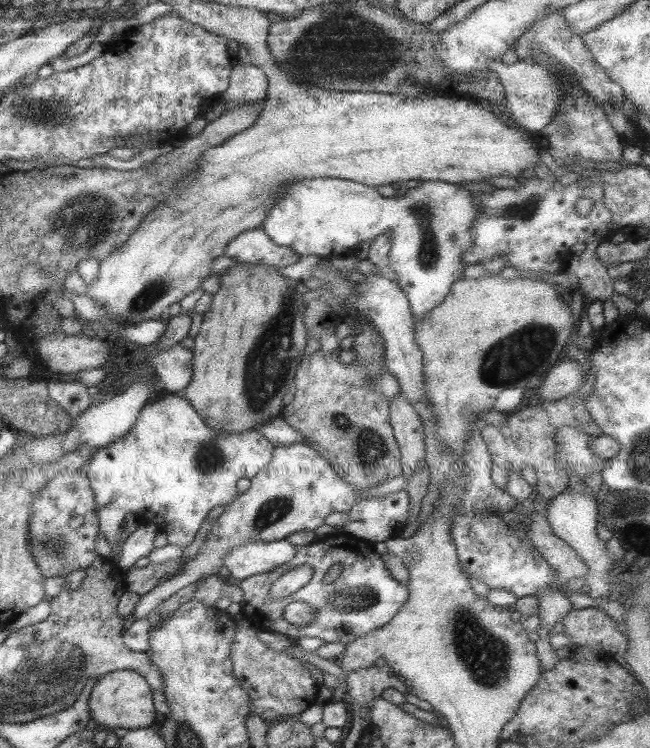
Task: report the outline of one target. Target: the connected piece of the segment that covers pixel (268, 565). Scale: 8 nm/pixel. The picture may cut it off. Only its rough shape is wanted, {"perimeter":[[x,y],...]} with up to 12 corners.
{"perimeter":[[287,539],[232,547],[222,564],[244,580],[286,564]]}

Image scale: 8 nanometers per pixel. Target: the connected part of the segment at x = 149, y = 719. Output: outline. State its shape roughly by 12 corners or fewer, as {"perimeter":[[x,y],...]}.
{"perimeter":[[109,672],[89,694],[97,728],[156,720],[153,688],[137,672]]}

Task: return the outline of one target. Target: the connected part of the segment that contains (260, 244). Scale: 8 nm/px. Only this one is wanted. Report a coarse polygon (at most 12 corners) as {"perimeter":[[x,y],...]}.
{"perimeter":[[246,230],[226,245],[234,262],[286,267],[300,259],[262,230]]}

